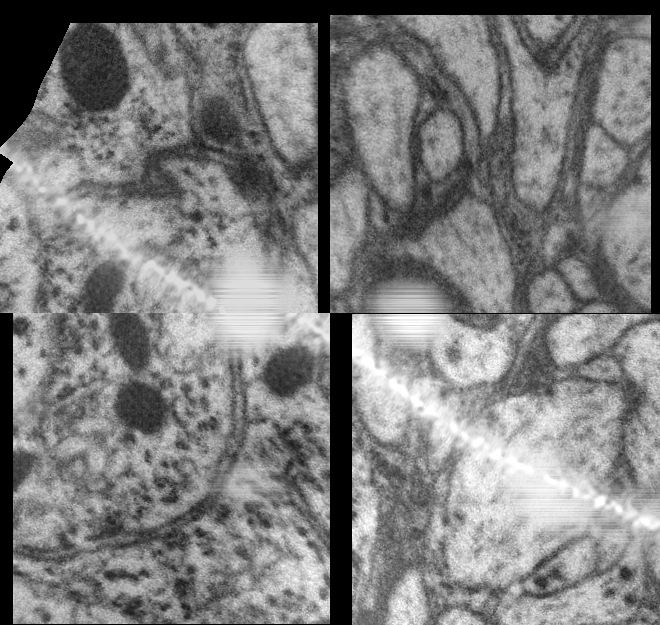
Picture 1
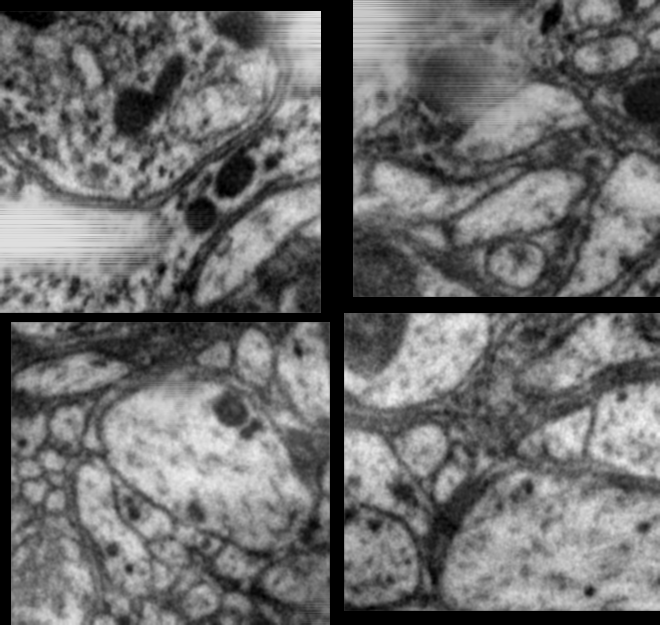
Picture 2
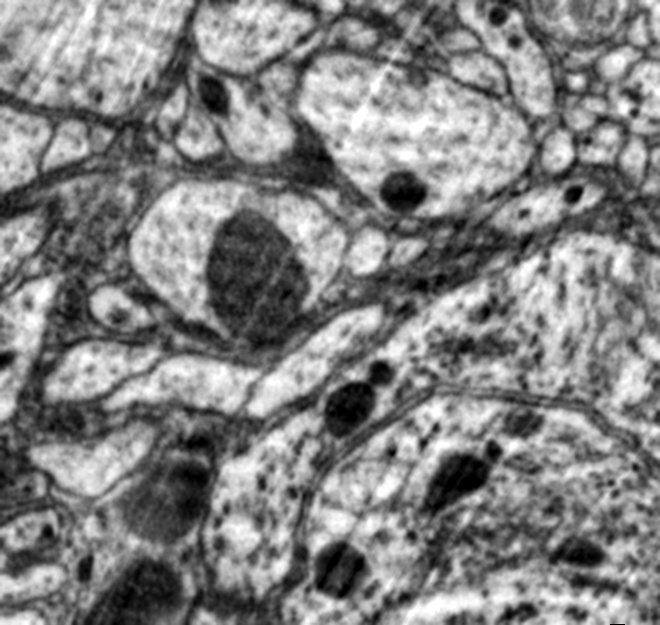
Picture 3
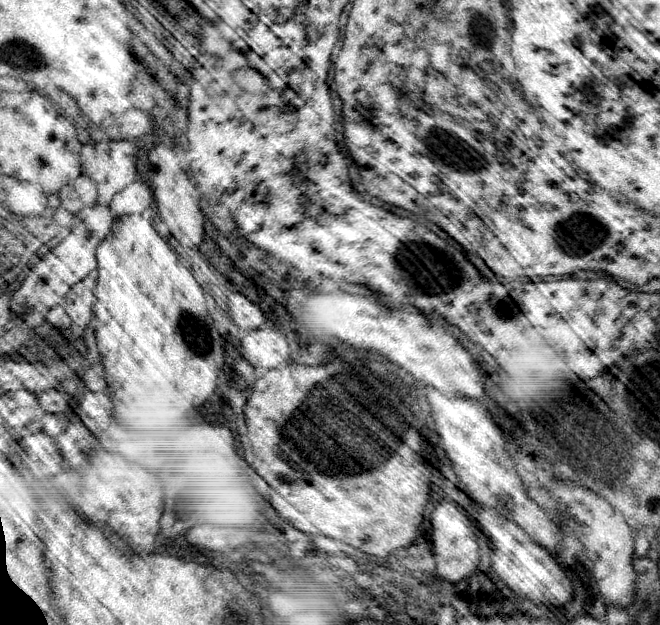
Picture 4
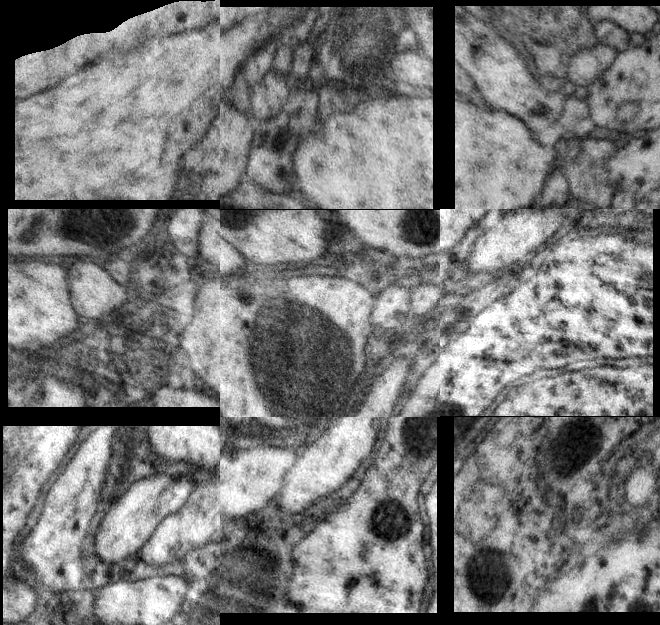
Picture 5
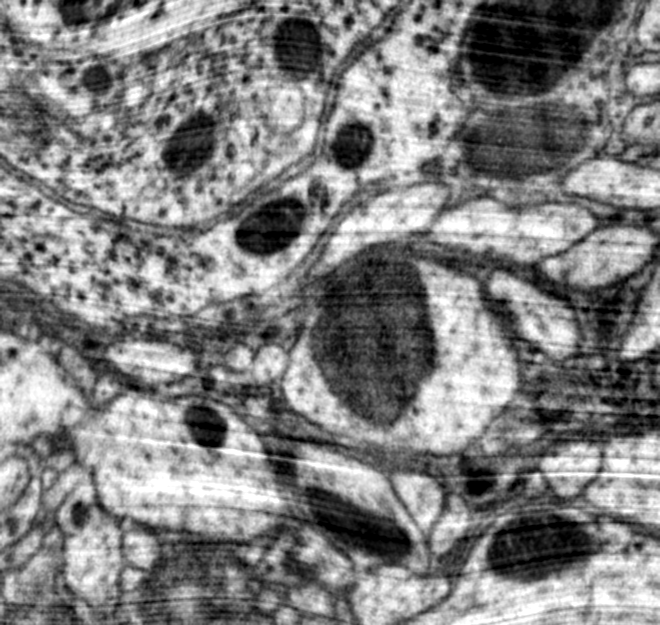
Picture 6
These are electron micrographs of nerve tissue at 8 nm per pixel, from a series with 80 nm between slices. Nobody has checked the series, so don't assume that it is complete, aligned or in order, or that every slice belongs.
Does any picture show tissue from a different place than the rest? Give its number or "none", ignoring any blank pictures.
none

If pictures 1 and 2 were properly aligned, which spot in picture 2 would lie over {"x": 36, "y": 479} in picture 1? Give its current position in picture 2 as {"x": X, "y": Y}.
{"x": 20, "y": 33}

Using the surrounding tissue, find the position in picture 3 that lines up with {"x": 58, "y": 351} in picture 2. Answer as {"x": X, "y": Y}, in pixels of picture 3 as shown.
{"x": 579, "y": 213}

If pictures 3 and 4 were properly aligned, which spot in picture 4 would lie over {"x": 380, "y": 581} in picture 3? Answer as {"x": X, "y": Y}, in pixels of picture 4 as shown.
{"x": 576, "y": 194}

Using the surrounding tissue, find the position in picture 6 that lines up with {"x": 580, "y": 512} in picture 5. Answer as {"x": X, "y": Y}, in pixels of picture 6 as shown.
{"x": 189, "y": 73}

